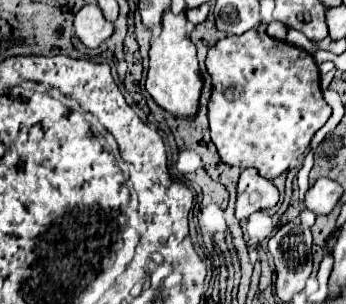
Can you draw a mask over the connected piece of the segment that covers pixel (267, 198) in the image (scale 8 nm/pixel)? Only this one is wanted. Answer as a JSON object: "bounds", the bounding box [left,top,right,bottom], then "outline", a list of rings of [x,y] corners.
{"bounds":[236,168,278,218],"outline":[[[246,168],[240,174],[238,182],[238,200],[236,200],[236,218],[248,218],[256,210],[272,208],[278,202],[276,186],[262,178],[256,168]]]}

